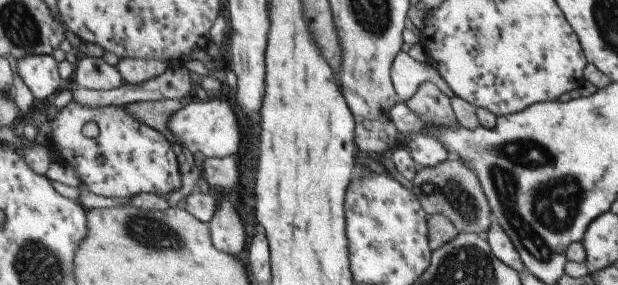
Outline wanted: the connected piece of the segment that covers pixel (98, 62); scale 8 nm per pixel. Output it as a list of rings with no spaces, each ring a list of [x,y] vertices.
[[[79,56],[75,63],[75,81],[80,87],[99,91],[111,91],[123,86],[118,66],[111,66],[103,58]]]

